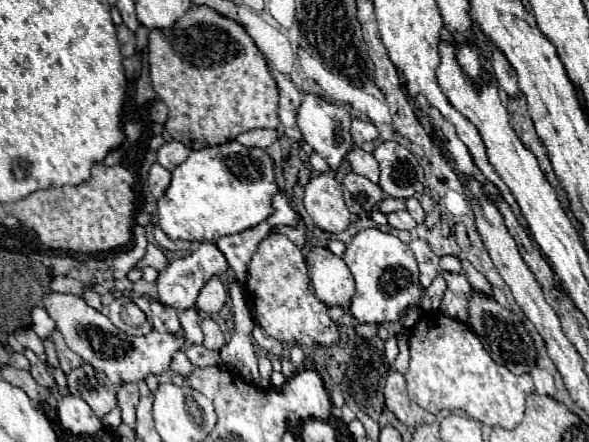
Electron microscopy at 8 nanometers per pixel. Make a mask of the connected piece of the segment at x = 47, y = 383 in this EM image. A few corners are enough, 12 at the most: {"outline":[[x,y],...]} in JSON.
{"outline":[[31,349],[25,357],[31,363],[29,373],[39,385],[53,387],[55,379]]}

